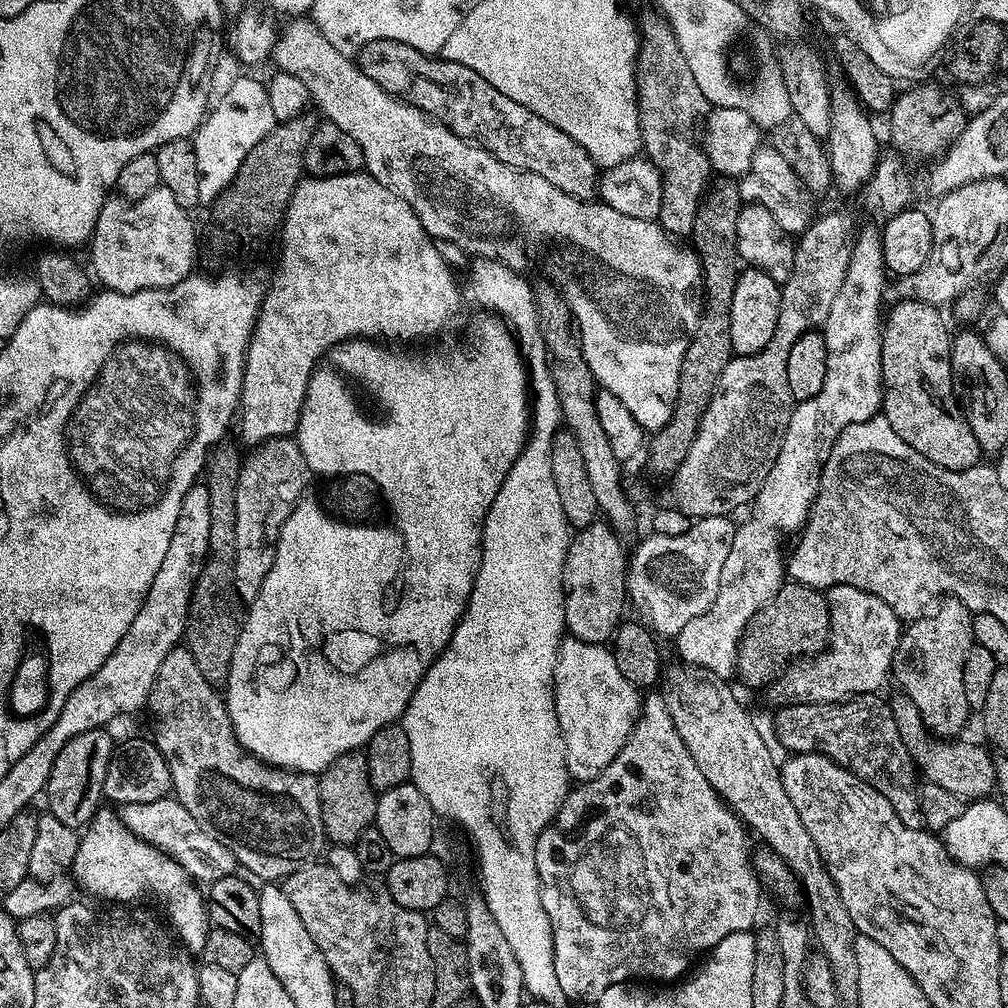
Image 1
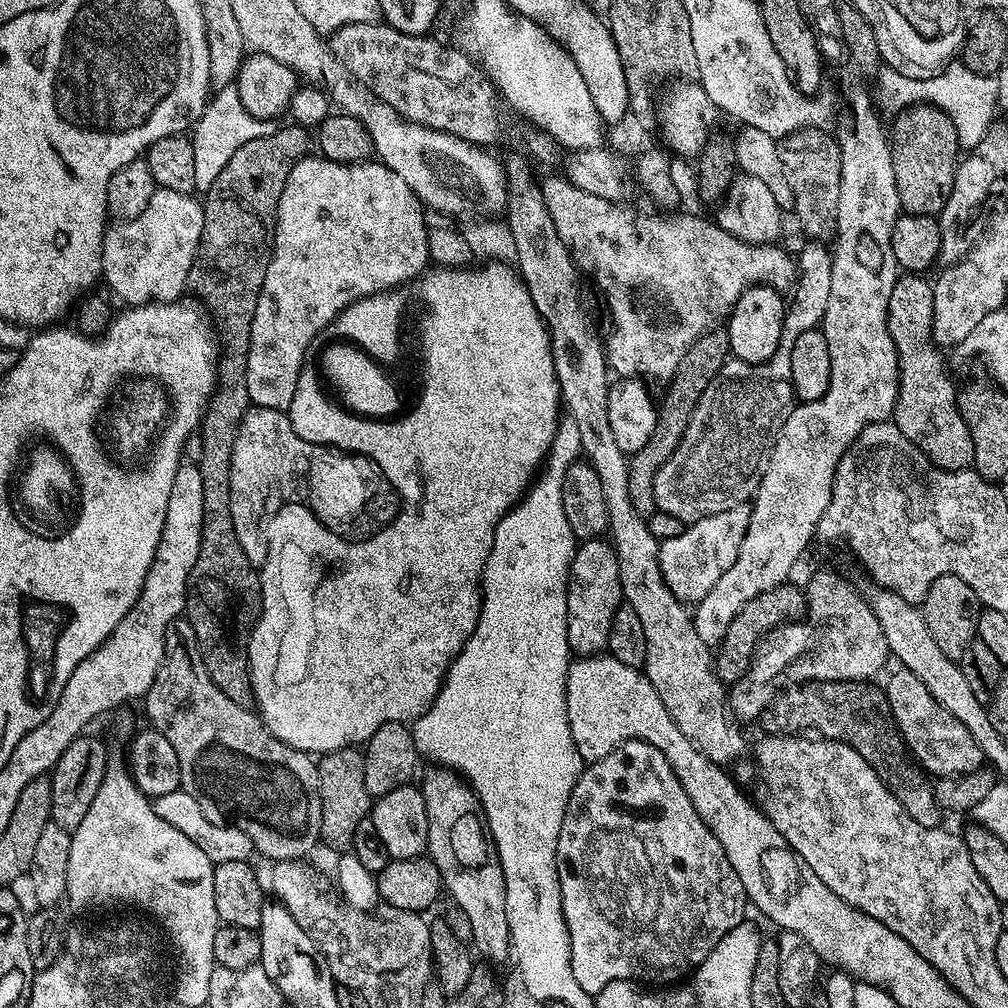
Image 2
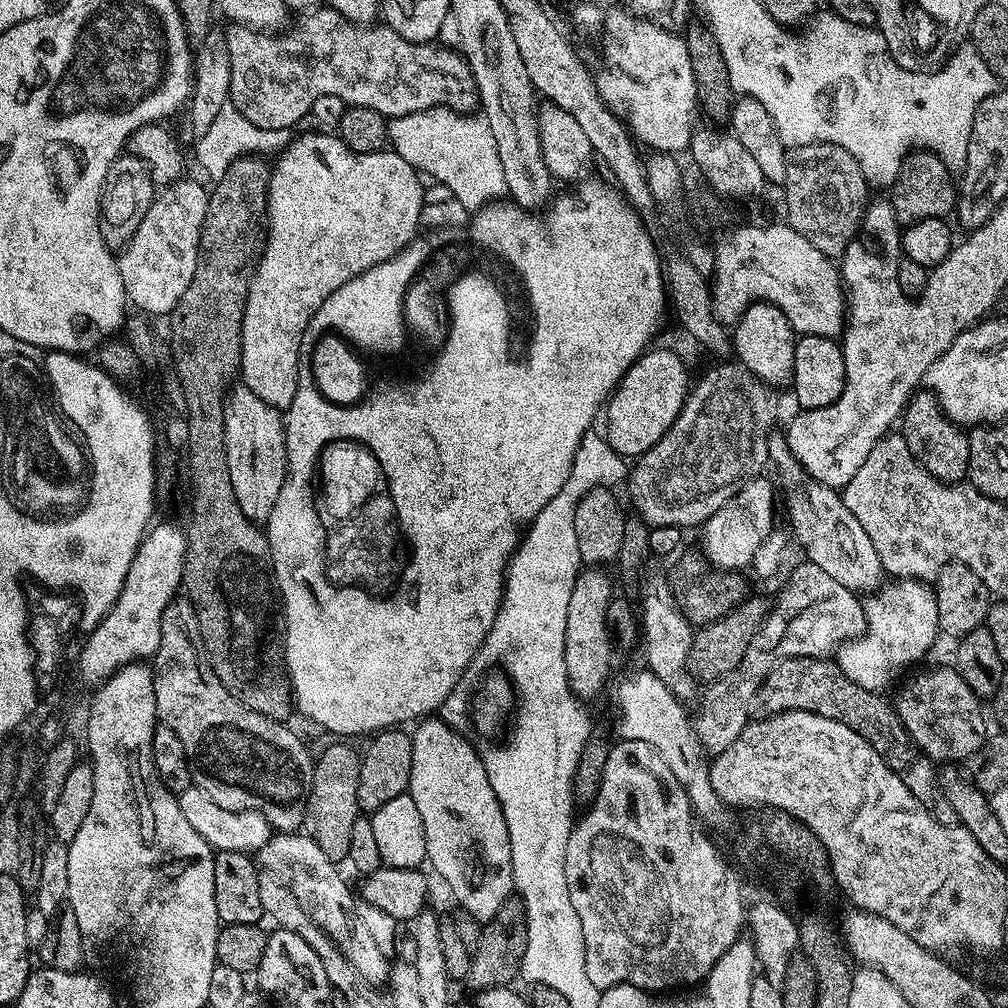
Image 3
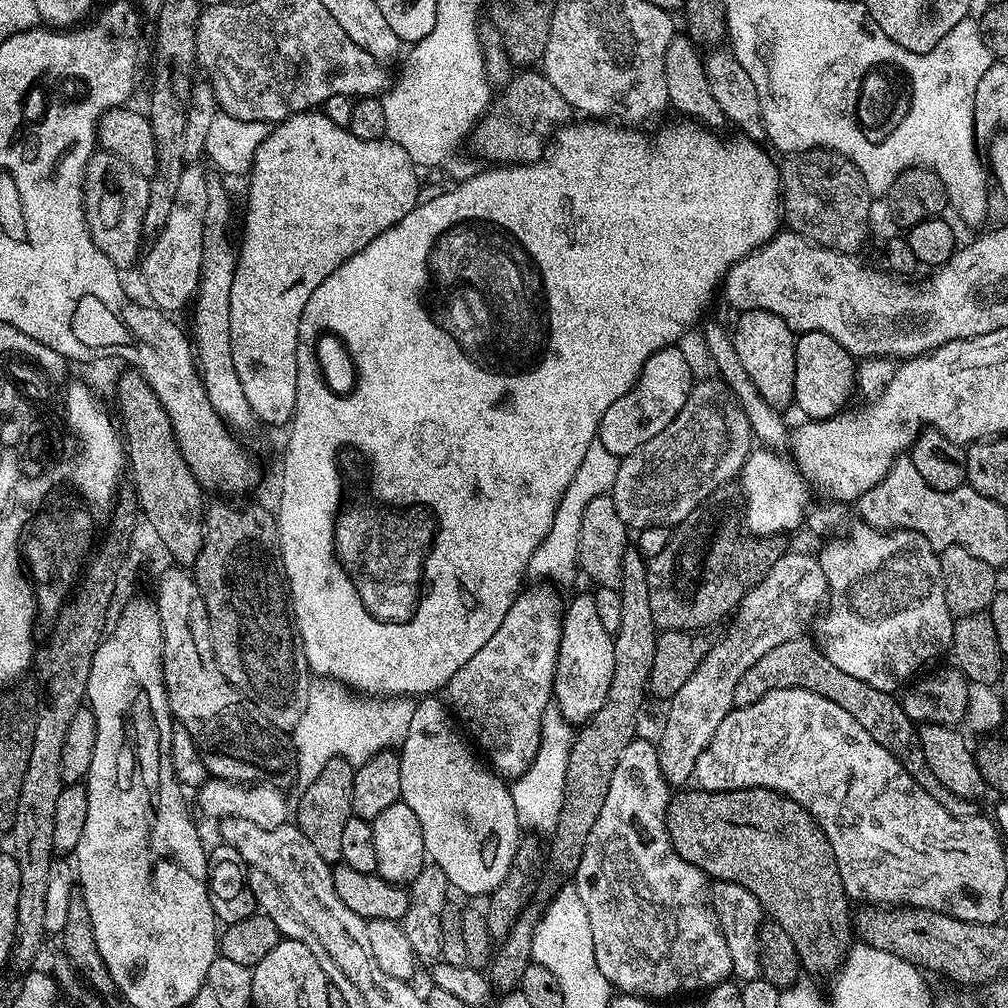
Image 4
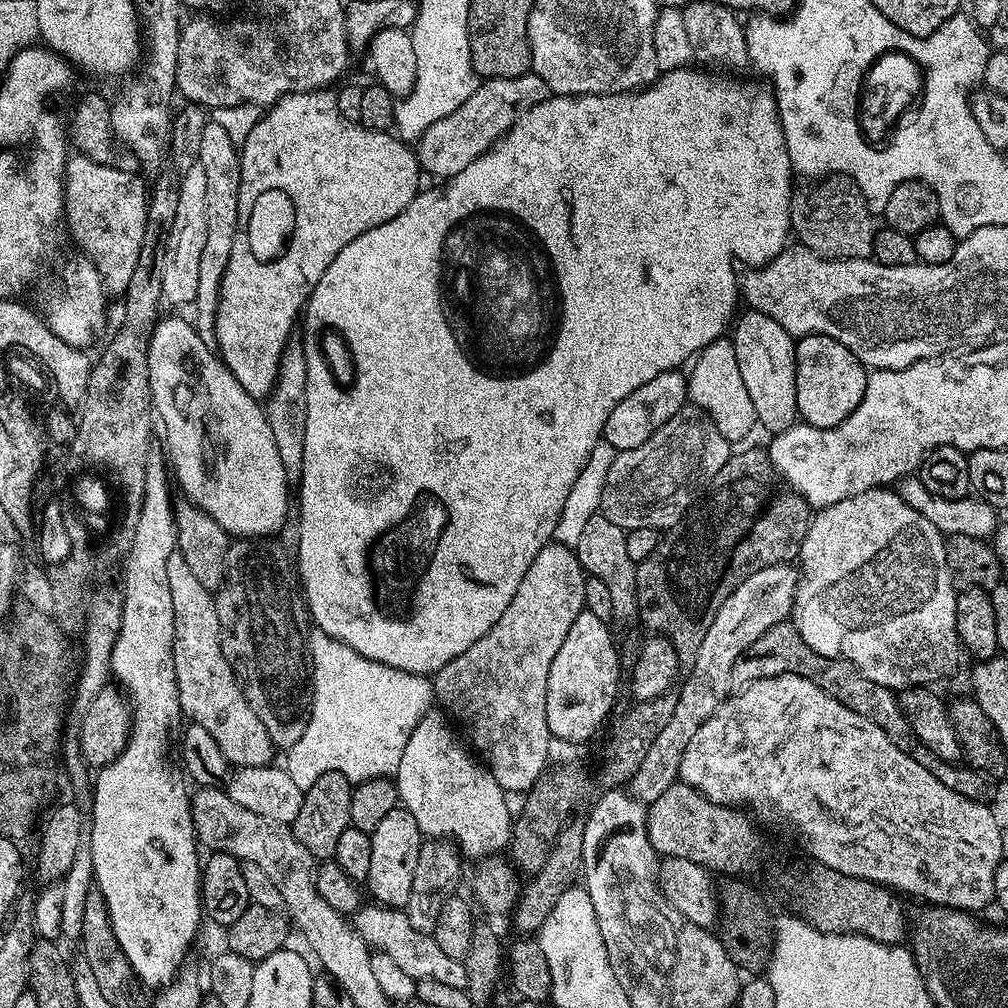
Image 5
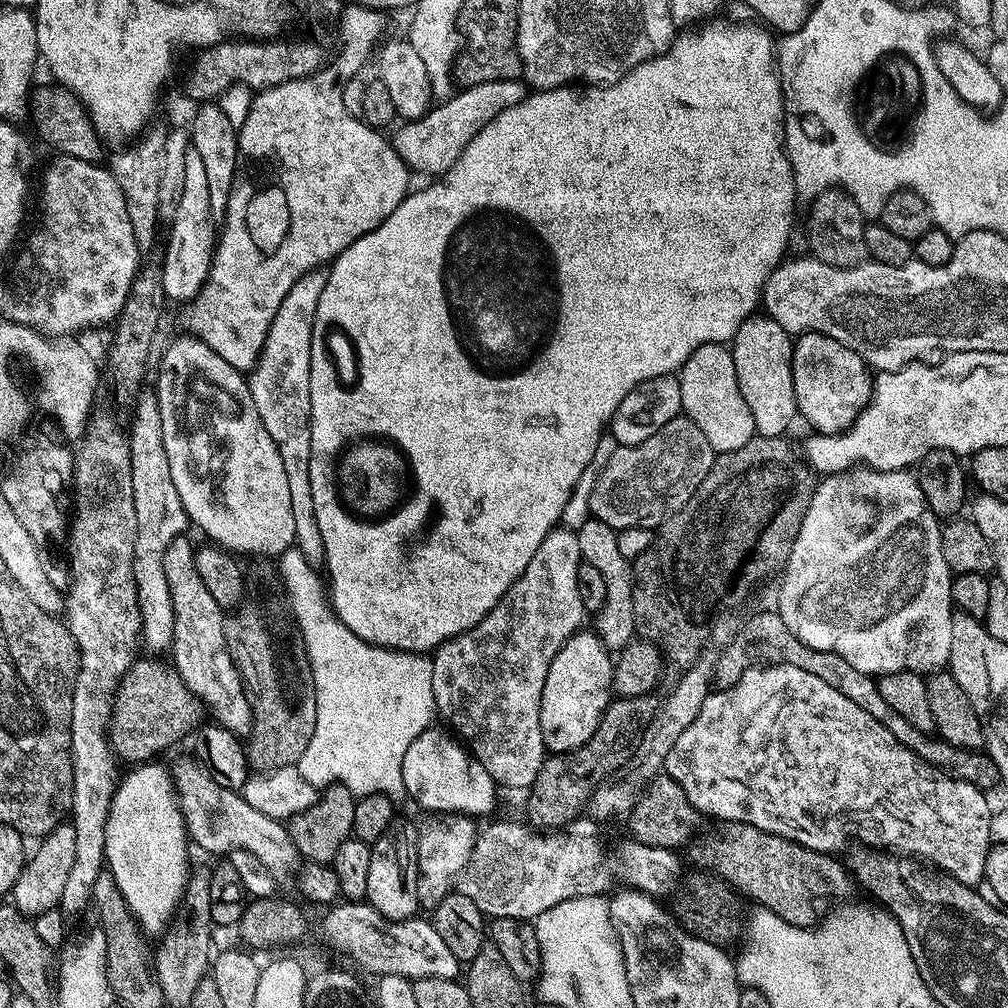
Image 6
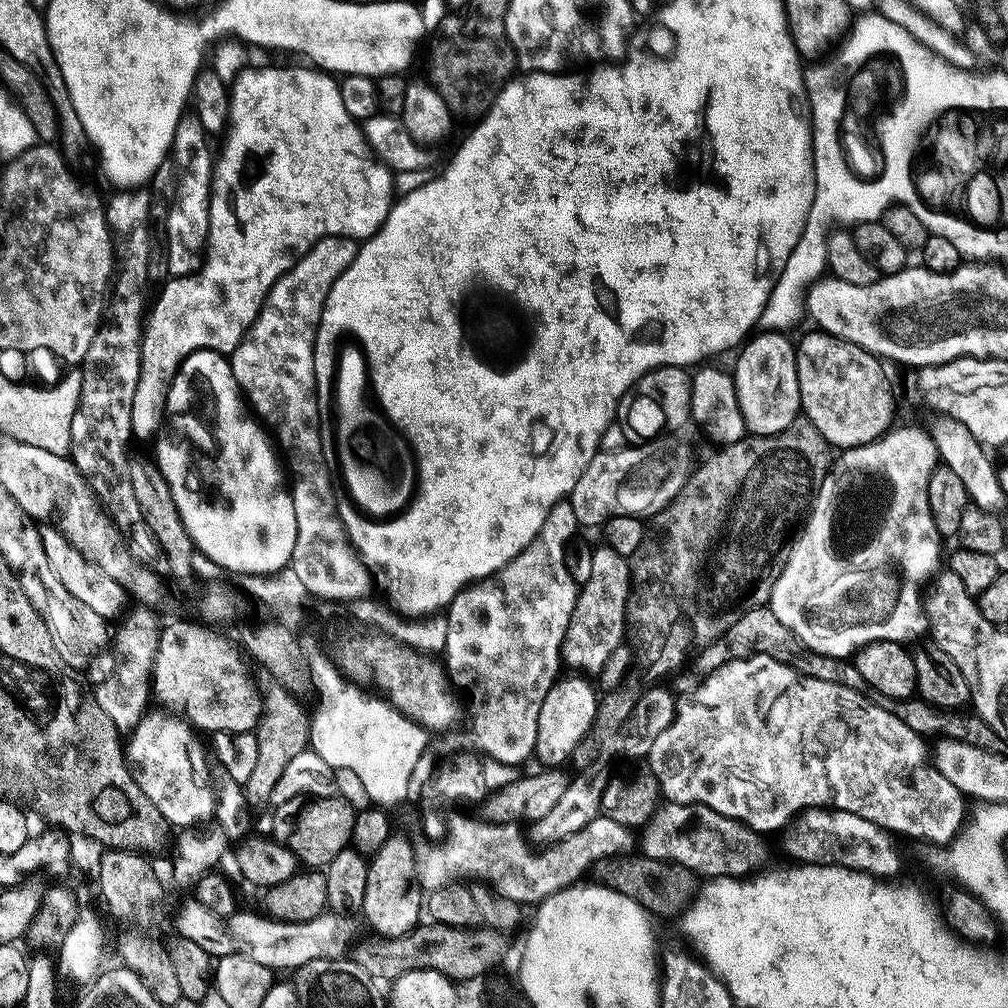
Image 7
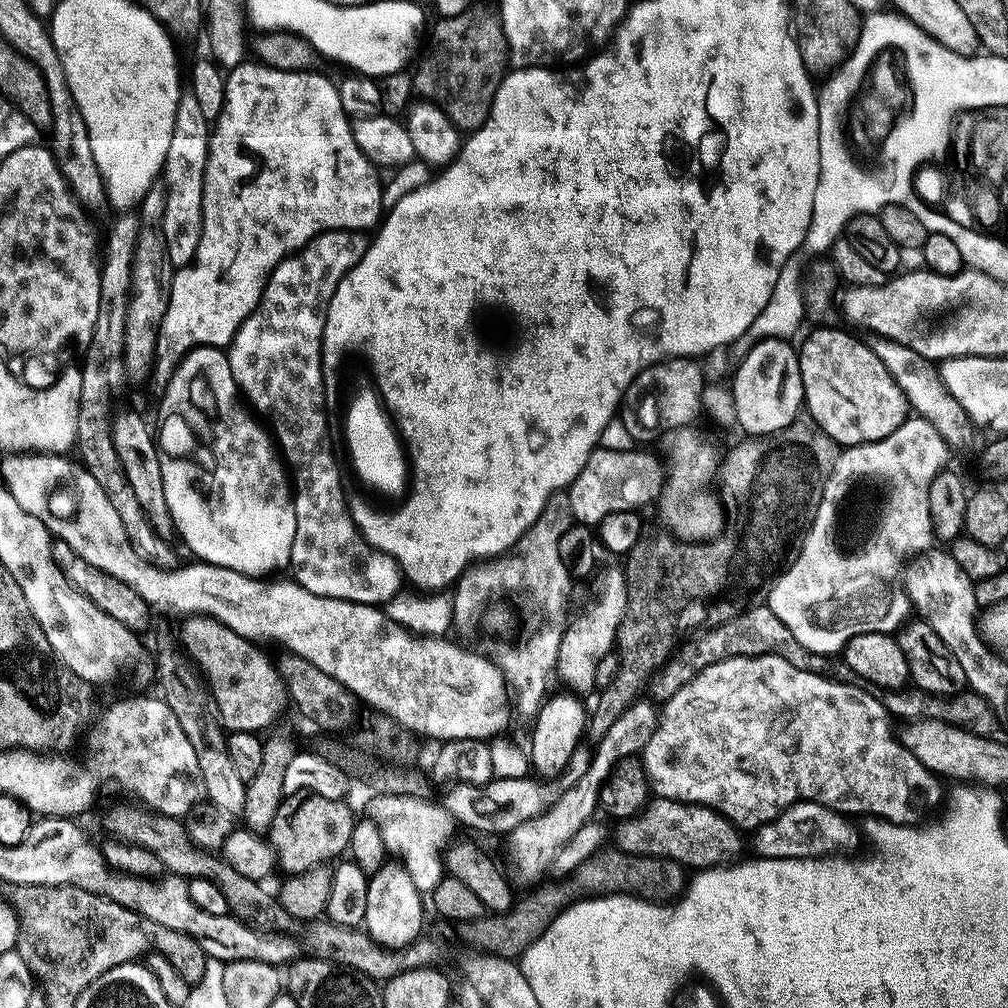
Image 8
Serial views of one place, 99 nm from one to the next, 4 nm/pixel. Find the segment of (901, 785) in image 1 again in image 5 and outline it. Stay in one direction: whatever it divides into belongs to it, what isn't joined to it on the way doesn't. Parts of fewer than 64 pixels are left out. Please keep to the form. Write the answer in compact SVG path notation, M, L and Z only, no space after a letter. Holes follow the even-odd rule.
M788 622L774 625L770 630L766 630L766 634L762 634L762 638L758 638L749 646L748 651L734 666L732 683L736 686L743 686L752 684L755 680L770 678L778 674L798 674L802 678L814 682L814 686L826 690L826 694L838 702L842 702L842 706L862 714L862 718L870 718L870 722L874 722L874 726L882 726L882 730L886 730L890 742L894 746L898 746L898 750L902 750L902 754L910 754L910 758L914 758L914 762L918 762L918 766L926 766L926 770L930 770L930 774L934 774L934 778L938 778L938 782L942 782L942 786L980 803L988 804L995 798L996 788L993 785L995 783L977 768L964 762L940 760L936 754L926 750L926 746L922 746L922 742L910 730L910 722L906 722L900 709L897 693L893 689L870 682L870 678L866 678L866 674L859 672L849 660L823 656L810 650L810 646L806 646L806 642L802 642L798 630Z

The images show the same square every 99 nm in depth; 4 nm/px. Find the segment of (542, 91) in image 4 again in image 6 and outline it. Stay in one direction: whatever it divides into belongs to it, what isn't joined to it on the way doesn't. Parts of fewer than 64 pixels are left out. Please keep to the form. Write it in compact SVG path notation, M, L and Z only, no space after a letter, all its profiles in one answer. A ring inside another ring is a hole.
M520 80L482 82L473 88L460 88L443 102L429 108L422 119L401 123L391 133L392 148L411 171L425 171L439 178L452 169L462 150L466 150L468 143L494 117L502 114L502 110L522 102L525 95L526 88Z

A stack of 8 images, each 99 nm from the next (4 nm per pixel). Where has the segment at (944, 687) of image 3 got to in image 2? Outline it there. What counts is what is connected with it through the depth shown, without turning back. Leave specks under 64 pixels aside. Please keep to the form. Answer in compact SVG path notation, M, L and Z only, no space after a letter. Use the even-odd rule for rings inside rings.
M901 667L895 671L887 682L884 682L888 708L905 747L925 773L934 778L960 776L962 773L970 773L983 767L984 755L970 730L941 707L914 674ZM952 744L959 746L954 748Z

